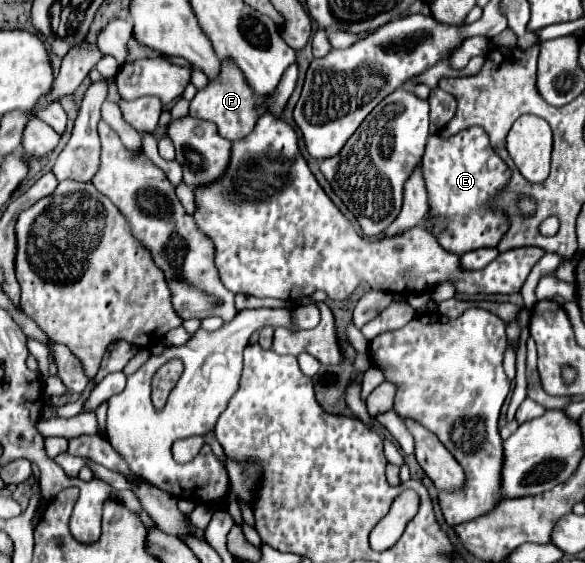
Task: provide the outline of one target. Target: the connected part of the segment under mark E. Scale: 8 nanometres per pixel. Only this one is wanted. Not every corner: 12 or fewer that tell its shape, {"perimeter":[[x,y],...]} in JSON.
{"perimeter":[[486,132],[430,136],[428,228],[454,254],[496,246],[510,180]]}

